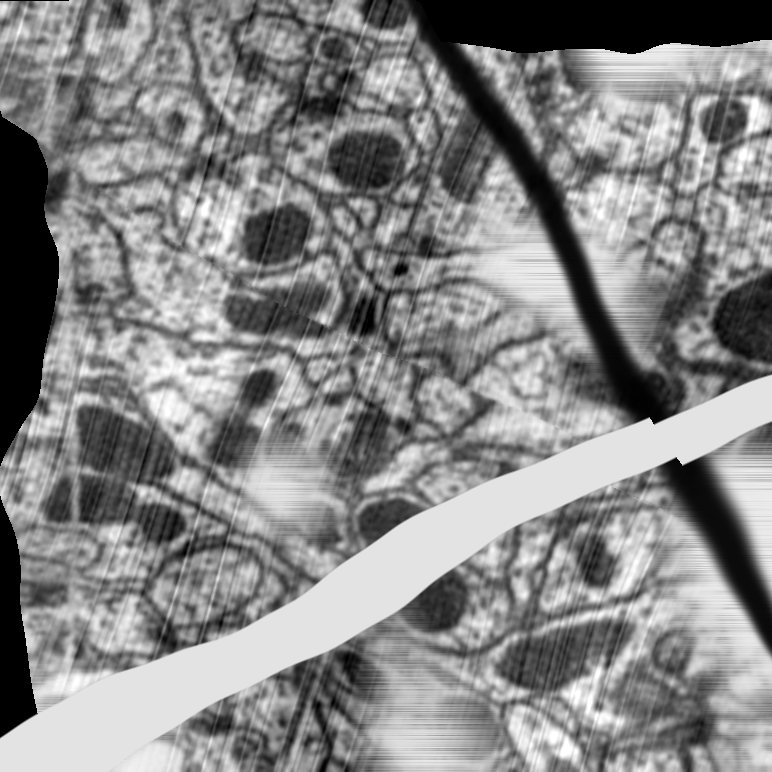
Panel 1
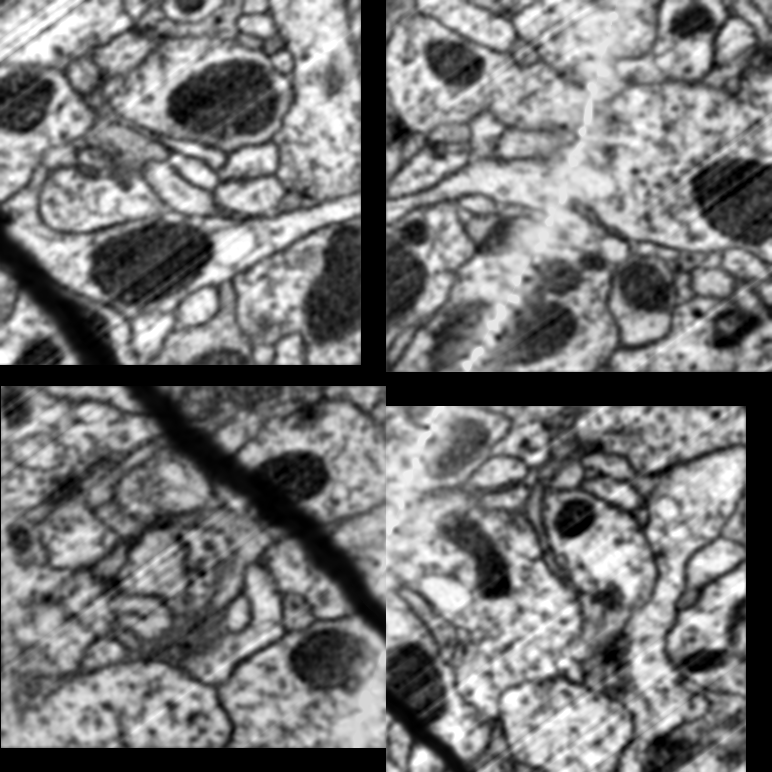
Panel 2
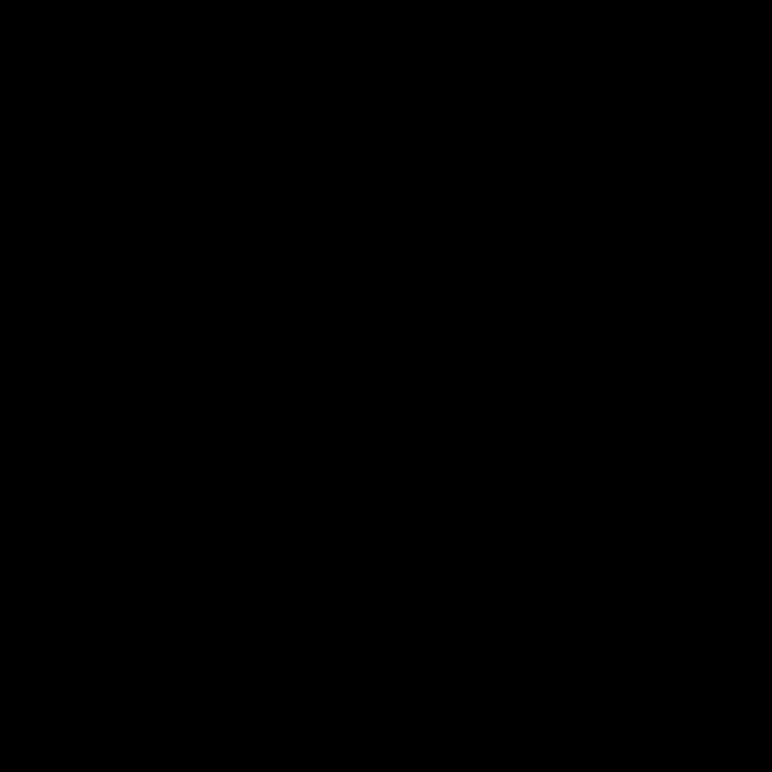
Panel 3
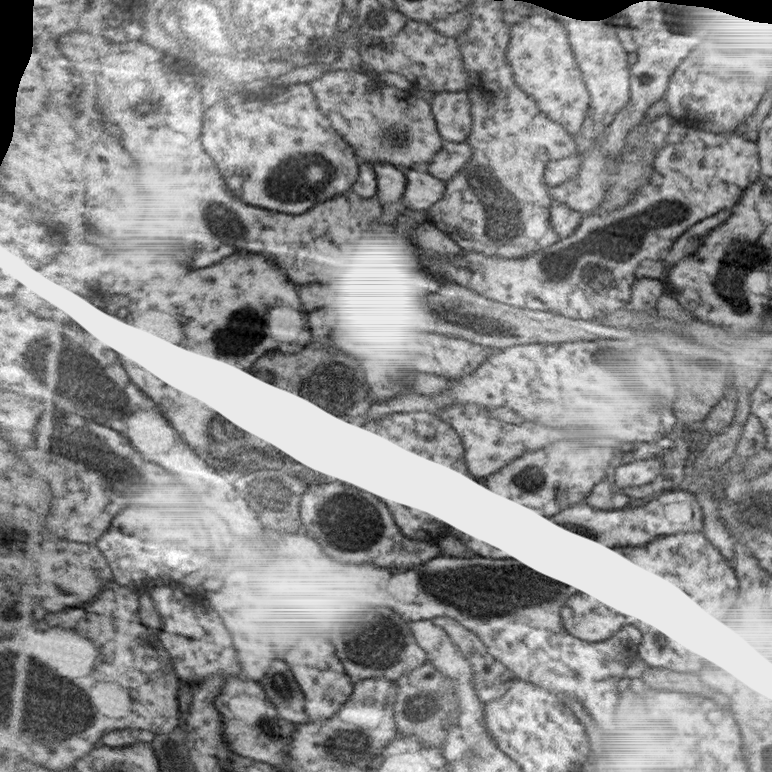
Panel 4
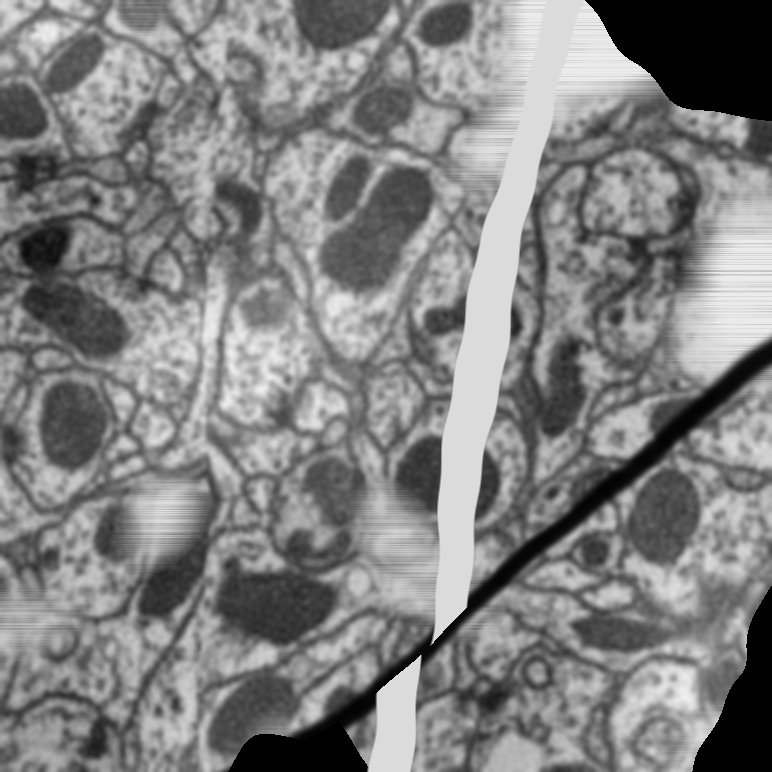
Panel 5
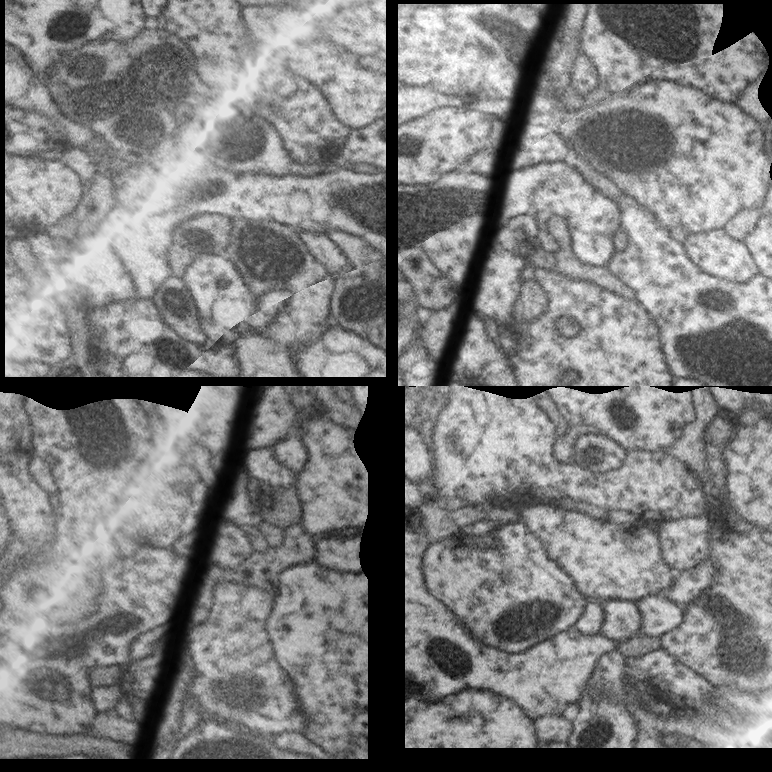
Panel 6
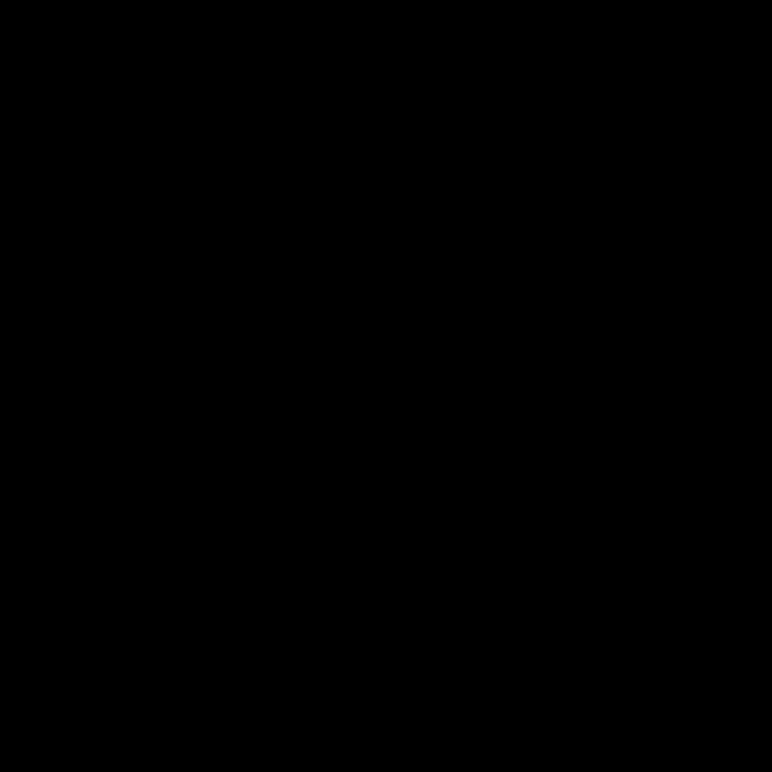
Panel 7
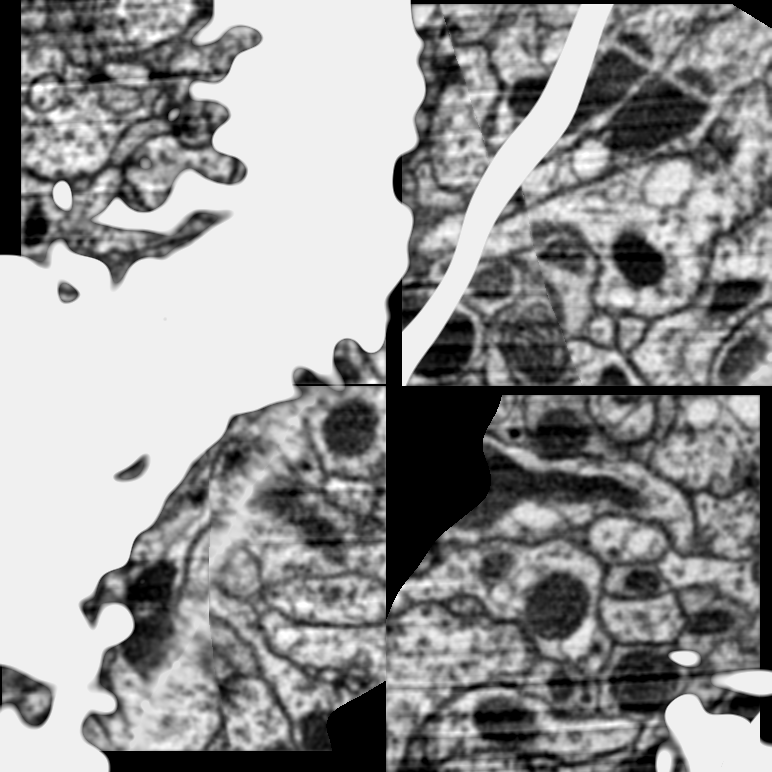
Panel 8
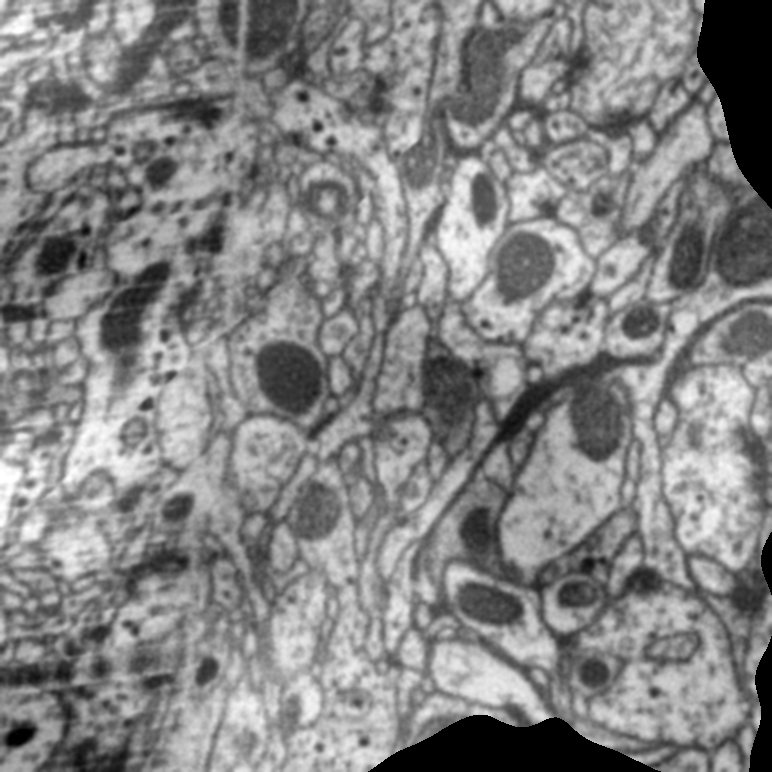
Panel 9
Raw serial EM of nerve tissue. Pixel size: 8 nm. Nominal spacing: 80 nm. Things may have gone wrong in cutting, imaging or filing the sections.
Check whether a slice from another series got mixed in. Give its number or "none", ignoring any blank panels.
9

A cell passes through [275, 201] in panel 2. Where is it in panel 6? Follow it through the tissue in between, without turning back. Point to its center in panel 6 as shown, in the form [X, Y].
[660, 615]

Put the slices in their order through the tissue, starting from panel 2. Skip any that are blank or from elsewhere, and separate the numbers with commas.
2, 5, 1, 8, 4, 6

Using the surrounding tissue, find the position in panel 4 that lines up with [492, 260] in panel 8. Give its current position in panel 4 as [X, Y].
[254, 506]

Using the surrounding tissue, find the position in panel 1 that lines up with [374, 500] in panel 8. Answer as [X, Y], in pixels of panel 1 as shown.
[418, 113]

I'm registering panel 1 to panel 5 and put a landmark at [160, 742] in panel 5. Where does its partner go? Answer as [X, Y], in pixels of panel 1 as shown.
[112, 354]

